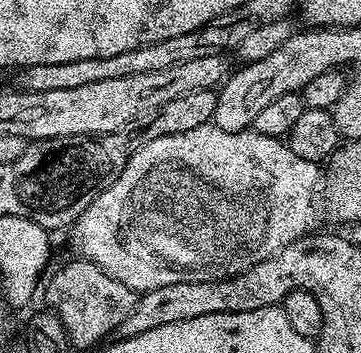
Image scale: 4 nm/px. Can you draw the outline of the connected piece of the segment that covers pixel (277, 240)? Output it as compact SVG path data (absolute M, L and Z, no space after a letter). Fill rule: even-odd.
M213 124L202 126L201 128L192 128L190 132L181 132L180 134L170 134L160 138L147 138L144 146L136 145L131 151L131 159L125 164L125 168L81 212L81 216L76 220L74 226L70 227L71 246L76 250L78 257L84 262L97 264L113 280L125 284L125 288L136 292L164 287L167 284L181 284L187 281L217 281L223 278L234 277L237 274L244 273L247 269L252 269L255 264L272 257L278 250L288 246L289 243L302 238L308 233L309 226L307 221L311 218L311 193L316 193L317 183L321 178L321 170L316 163L309 160L301 160L301 156L295 155L293 148L289 148L283 138L274 138L258 134L254 128L238 130L237 132L225 132Z

